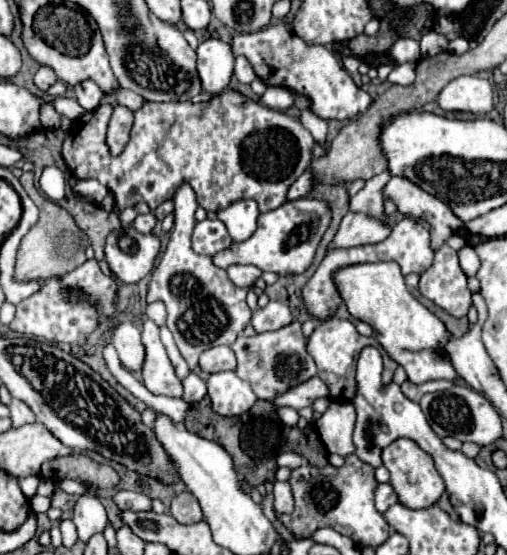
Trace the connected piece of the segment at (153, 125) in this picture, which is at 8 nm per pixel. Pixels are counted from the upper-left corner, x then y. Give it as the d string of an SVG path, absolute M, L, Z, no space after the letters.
M226 90L220 96L212 98L208 104L192 104L192 102L150 102L146 100L142 108L134 112L134 124L130 130L130 140L122 154L112 156L106 144L106 130L112 118L112 106L102 104L92 112L86 112L82 118L74 120L70 130L66 132L62 156L68 170L76 178L96 178L98 182L106 184L116 200L116 212L122 208L134 206L138 202L146 202L152 210L170 200L174 190L182 182L190 182L198 204L204 210L222 210L236 200L252 198L258 200L262 212L270 212L284 204L286 192L290 184L308 168L312 160L312 146L314 138L310 132L300 124L298 118L288 116L286 112L278 112L272 108L262 106L256 100L250 100L238 90Z

